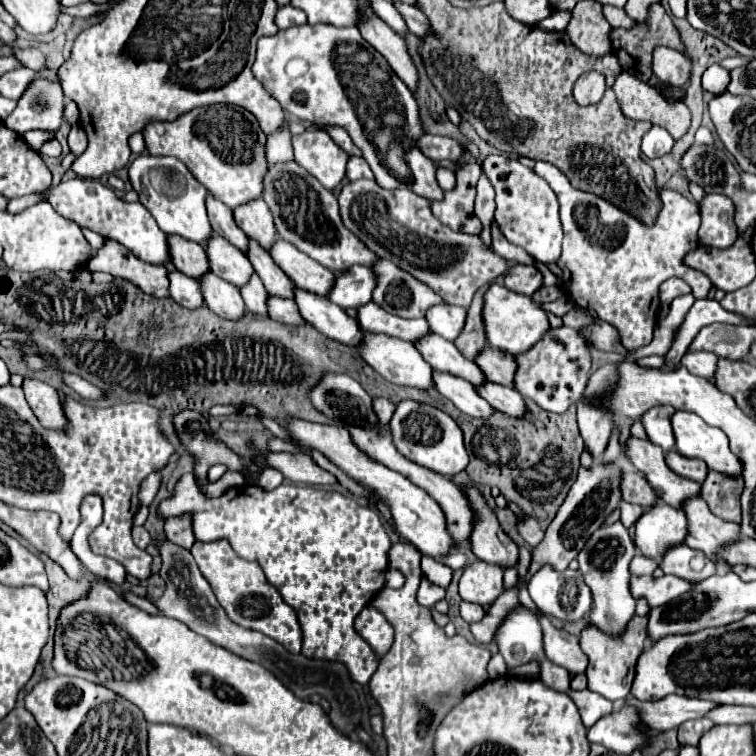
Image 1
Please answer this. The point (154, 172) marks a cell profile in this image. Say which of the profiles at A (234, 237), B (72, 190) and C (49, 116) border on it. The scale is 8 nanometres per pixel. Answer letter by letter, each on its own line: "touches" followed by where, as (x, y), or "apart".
A: touches (207, 215)
B: touches (153, 218)
C: apart

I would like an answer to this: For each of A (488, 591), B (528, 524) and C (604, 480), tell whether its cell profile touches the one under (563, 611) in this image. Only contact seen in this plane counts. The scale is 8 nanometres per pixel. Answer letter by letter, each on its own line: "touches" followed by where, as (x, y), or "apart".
A: apart
B: apart
C: touches (548, 565)

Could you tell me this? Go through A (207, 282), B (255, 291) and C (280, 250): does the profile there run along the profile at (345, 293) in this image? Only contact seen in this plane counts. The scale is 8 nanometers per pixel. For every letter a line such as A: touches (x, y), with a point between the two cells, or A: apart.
A: apart
B: apart
C: touches (332, 286)

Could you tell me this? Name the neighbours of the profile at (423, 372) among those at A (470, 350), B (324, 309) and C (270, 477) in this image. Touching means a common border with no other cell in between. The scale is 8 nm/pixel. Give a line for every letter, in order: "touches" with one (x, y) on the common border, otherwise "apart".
A: apart
B: touches (362, 340)
C: apart

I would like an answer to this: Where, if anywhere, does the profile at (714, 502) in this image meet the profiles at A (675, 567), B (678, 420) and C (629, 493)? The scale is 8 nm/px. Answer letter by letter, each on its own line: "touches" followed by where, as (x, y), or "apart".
A: apart
B: touches (724, 474)
C: apart

